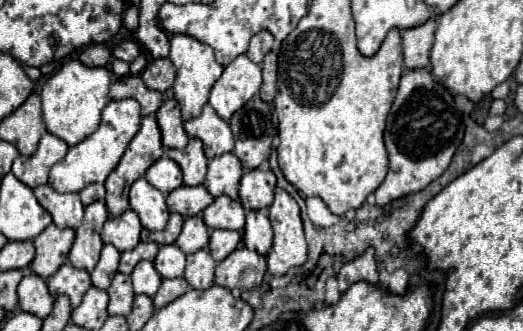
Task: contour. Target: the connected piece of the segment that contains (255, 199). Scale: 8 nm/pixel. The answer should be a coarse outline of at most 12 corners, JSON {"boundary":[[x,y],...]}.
{"boundary":[[250,169],[240,179],[246,209],[272,205],[276,177]]}

